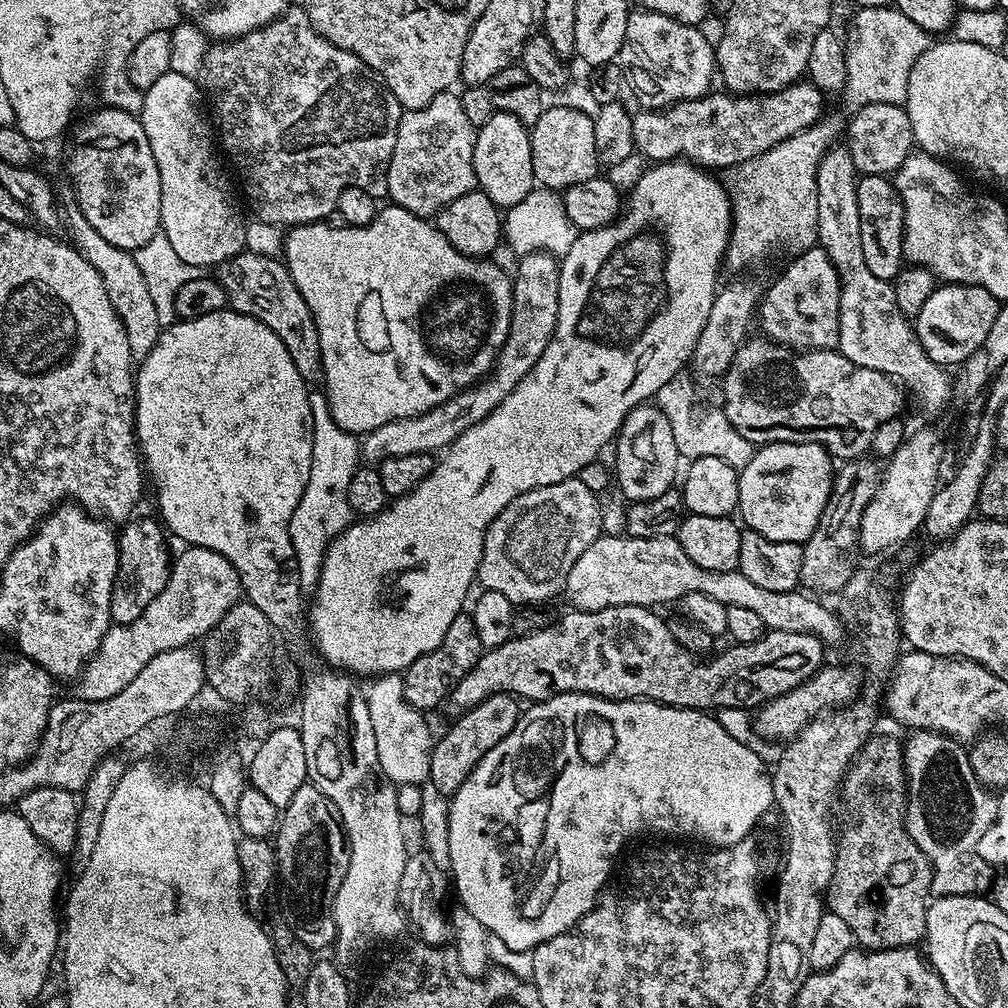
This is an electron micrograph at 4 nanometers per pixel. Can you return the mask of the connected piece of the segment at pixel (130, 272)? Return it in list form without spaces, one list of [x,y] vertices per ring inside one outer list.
[[[75,202],[69,203],[68,209],[63,209],[62,216],[66,221],[66,228],[68,224],[69,234],[72,235],[71,243],[80,249],[80,255],[86,258],[86,262],[90,262],[90,266],[94,266],[94,270],[100,272],[102,282],[106,286],[106,294],[110,294],[110,302],[126,330],[133,361],[144,360],[158,342],[162,327],[158,322],[153,299],[150,298],[149,289],[146,287],[146,280],[142,278],[142,271],[139,270],[133,253],[129,249],[106,242],[106,238],[102,238],[102,234],[98,234],[98,230],[94,230],[94,226],[86,222],[82,210]]]

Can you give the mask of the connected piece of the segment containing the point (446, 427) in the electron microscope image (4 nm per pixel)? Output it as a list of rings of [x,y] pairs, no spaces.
[[[543,250],[521,255],[519,260],[520,265],[514,271],[512,281],[512,325],[494,371],[457,396],[451,396],[446,402],[422,414],[386,422],[386,426],[378,426],[373,432],[367,433],[362,440],[362,456],[365,461],[379,462],[410,454],[436,454],[447,449],[449,444],[470,430],[470,426],[486,419],[504,401],[506,394],[515,390],[518,382],[522,382],[530,370],[534,370],[538,358],[542,358],[542,350],[546,350],[556,332],[560,266],[555,255]]]

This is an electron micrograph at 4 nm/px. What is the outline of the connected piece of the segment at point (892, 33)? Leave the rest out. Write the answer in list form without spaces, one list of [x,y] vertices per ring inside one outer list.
[[[889,6],[886,8],[856,8],[854,14],[856,14],[856,17],[854,17],[852,20],[852,40],[851,40],[851,36],[850,36],[850,41],[849,41],[849,44],[848,44],[848,47],[846,50],[848,53],[848,61],[846,62],[846,70],[848,71],[848,78],[846,81],[846,87],[842,93],[842,99],[844,99],[845,102],[849,104],[849,106],[850,106],[849,109],[852,109],[852,110],[855,110],[857,108],[864,108],[868,104],[898,104],[901,106],[904,105],[904,103],[906,102],[906,94],[908,93],[908,83],[910,82],[910,72],[912,70],[914,70],[914,64],[916,62],[918,62],[918,58],[920,57],[920,55],[922,55],[922,53],[924,53],[926,51],[926,49],[929,48],[930,34],[926,30],[922,30],[922,26],[918,26],[918,22],[910,22],[910,18],[906,18],[906,14],[902,14],[894,6]]]

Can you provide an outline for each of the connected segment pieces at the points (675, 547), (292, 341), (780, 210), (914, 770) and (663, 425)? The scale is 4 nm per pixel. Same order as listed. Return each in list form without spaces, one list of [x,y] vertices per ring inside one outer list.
[[[602,534],[586,550],[582,550],[582,558],[574,562],[570,574],[564,580],[563,595],[573,609],[578,612],[606,610],[610,606],[642,606],[655,609],[656,604],[679,602],[684,595],[706,594],[712,599],[722,602],[725,608],[742,606],[762,618],[765,629],[790,634],[810,634],[823,640],[825,645],[832,646],[840,640],[840,620],[832,612],[824,612],[824,608],[811,595],[803,591],[779,592],[766,590],[750,582],[746,574],[735,572],[718,572],[702,570],[702,566],[694,566],[690,558],[686,558],[686,550],[682,550],[680,541],[664,536],[660,540],[654,538],[638,538],[624,534]]]
[[[245,250],[222,262],[215,269],[214,276],[219,280],[222,290],[226,290],[231,311],[253,316],[258,318],[258,322],[270,326],[270,330],[282,338],[286,350],[290,350],[290,358],[294,358],[298,374],[302,374],[306,382],[323,381],[322,346],[316,323],[306,306],[306,298],[302,298],[298,286],[294,286],[294,278],[288,272],[287,263]]]
[[[825,114],[812,125],[811,128],[802,130],[798,134],[794,134],[790,138],[786,138],[782,142],[778,142],[770,150],[766,150],[761,156],[756,157],[755,160],[743,165],[742,172],[744,172],[744,184],[740,184],[736,189],[731,189],[730,199],[732,202],[732,232],[728,235],[728,250],[726,253],[727,267],[732,267],[736,274],[740,274],[743,268],[748,268],[751,264],[759,262],[763,256],[768,256],[772,252],[772,247],[775,244],[785,244],[789,248],[789,253],[799,254],[805,252],[807,248],[813,247],[817,243],[816,239],[816,223],[818,222],[818,182],[816,181],[816,175],[818,174],[818,168],[822,162],[822,158],[827,154],[828,149],[833,147],[837,143],[836,135],[843,133],[846,128],[845,117],[831,116],[831,114]]]
[[[916,730],[904,745],[904,778],[906,781],[906,807],[904,829],[910,834],[912,843],[926,854],[932,864],[933,897],[975,896],[984,894],[993,887],[994,868],[983,860],[976,851],[979,839],[995,822],[997,797],[978,782],[970,766],[968,748],[961,741],[945,736],[943,732]]]
[[[642,403],[632,408],[630,414],[626,414],[620,431],[616,433],[615,448],[614,480],[616,484],[620,483],[620,492],[625,496],[625,501],[653,500],[658,498],[658,494],[673,491],[675,484],[672,483],[675,480],[677,483],[682,457],[674,442],[674,430],[670,430],[666,414],[662,414],[655,403]]]

